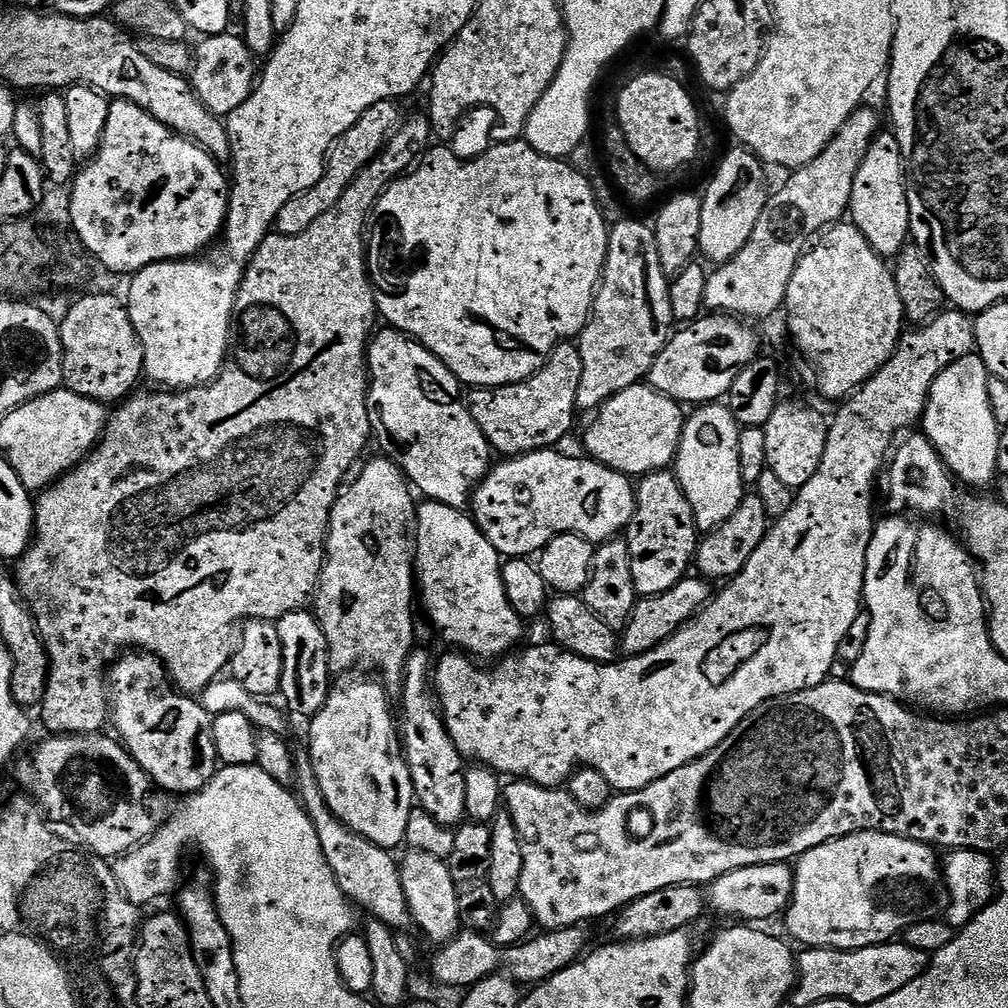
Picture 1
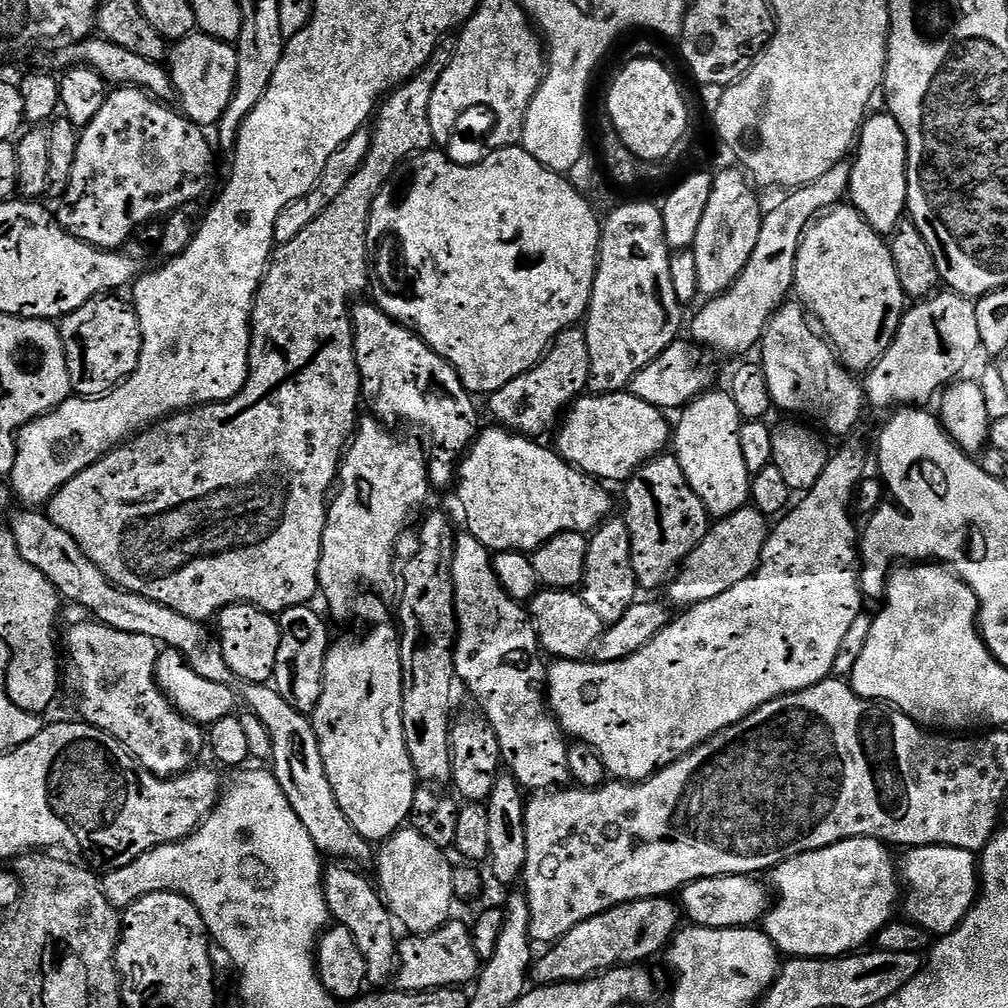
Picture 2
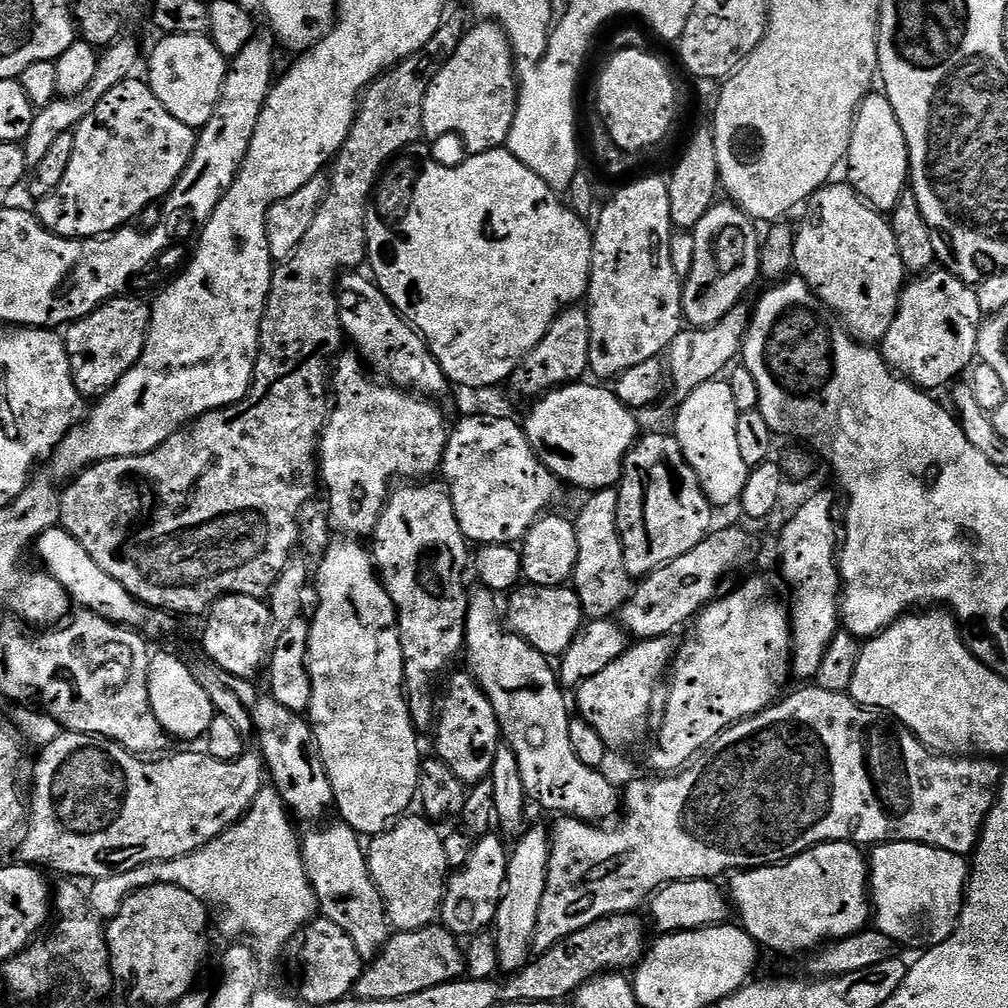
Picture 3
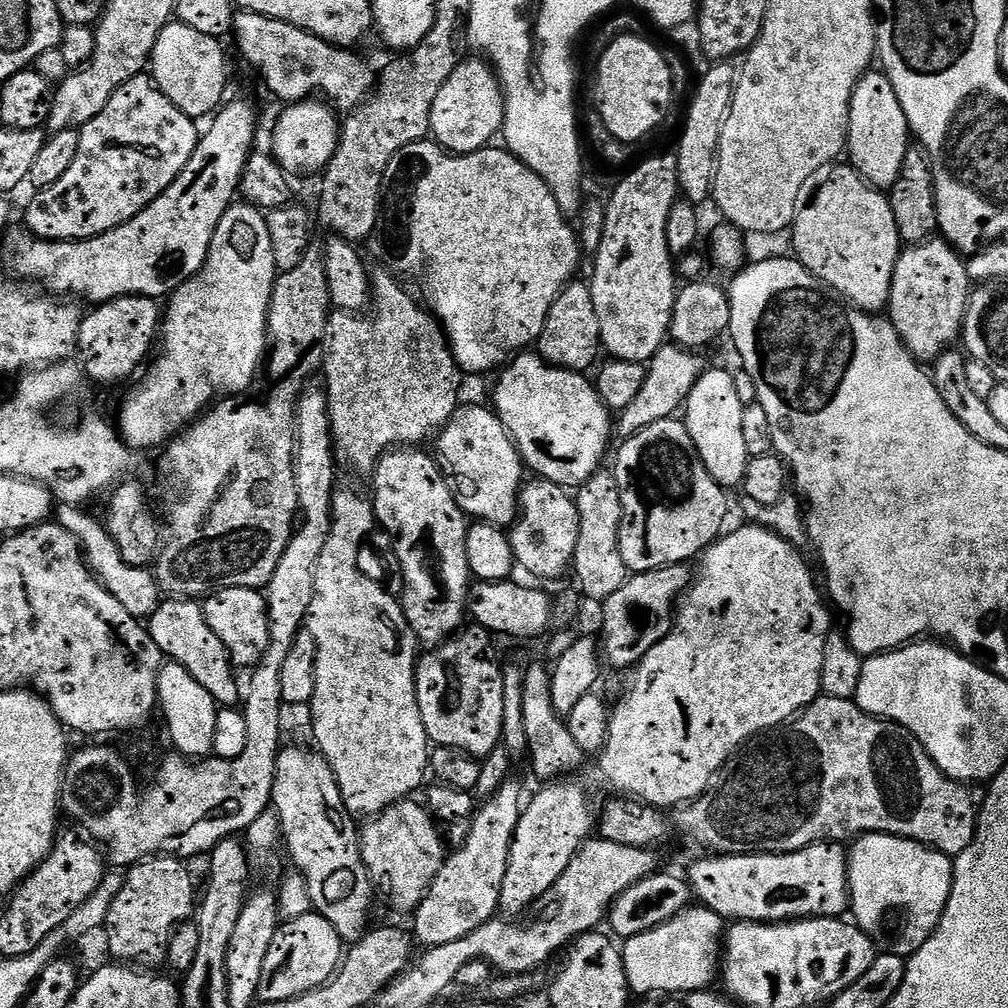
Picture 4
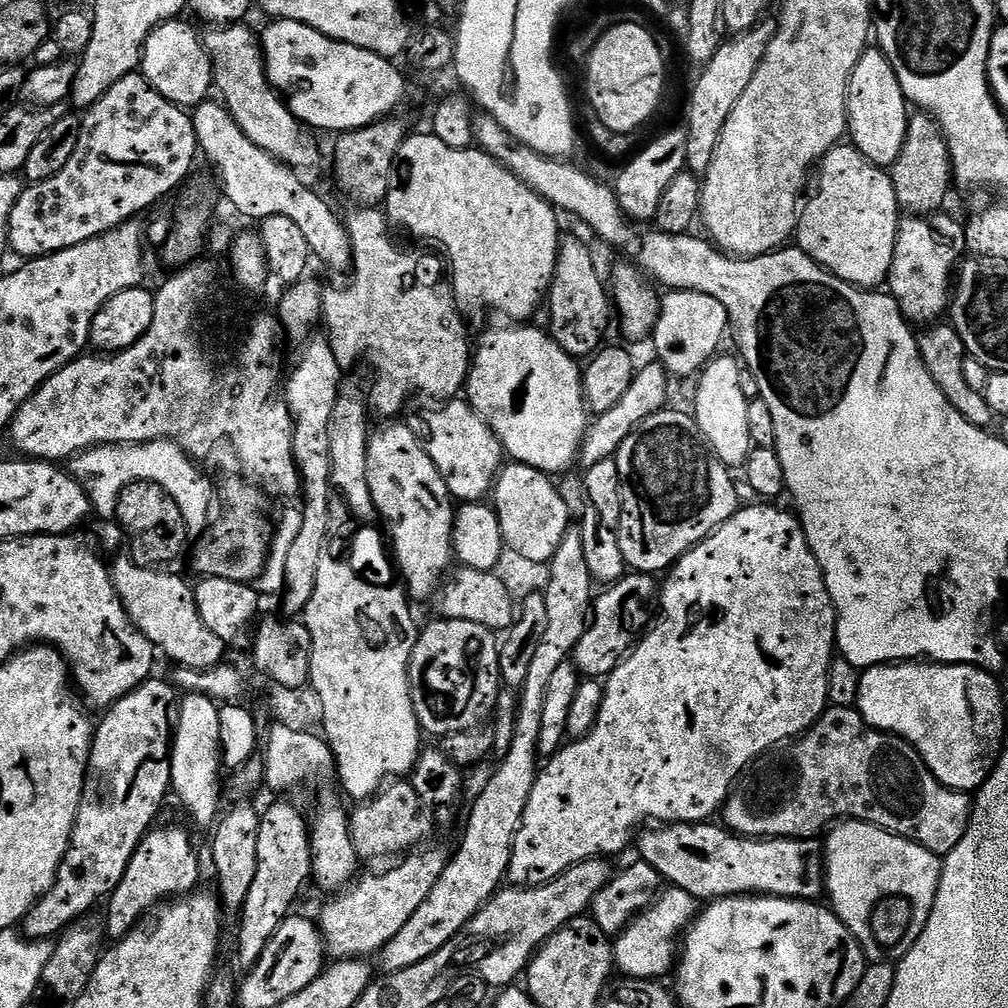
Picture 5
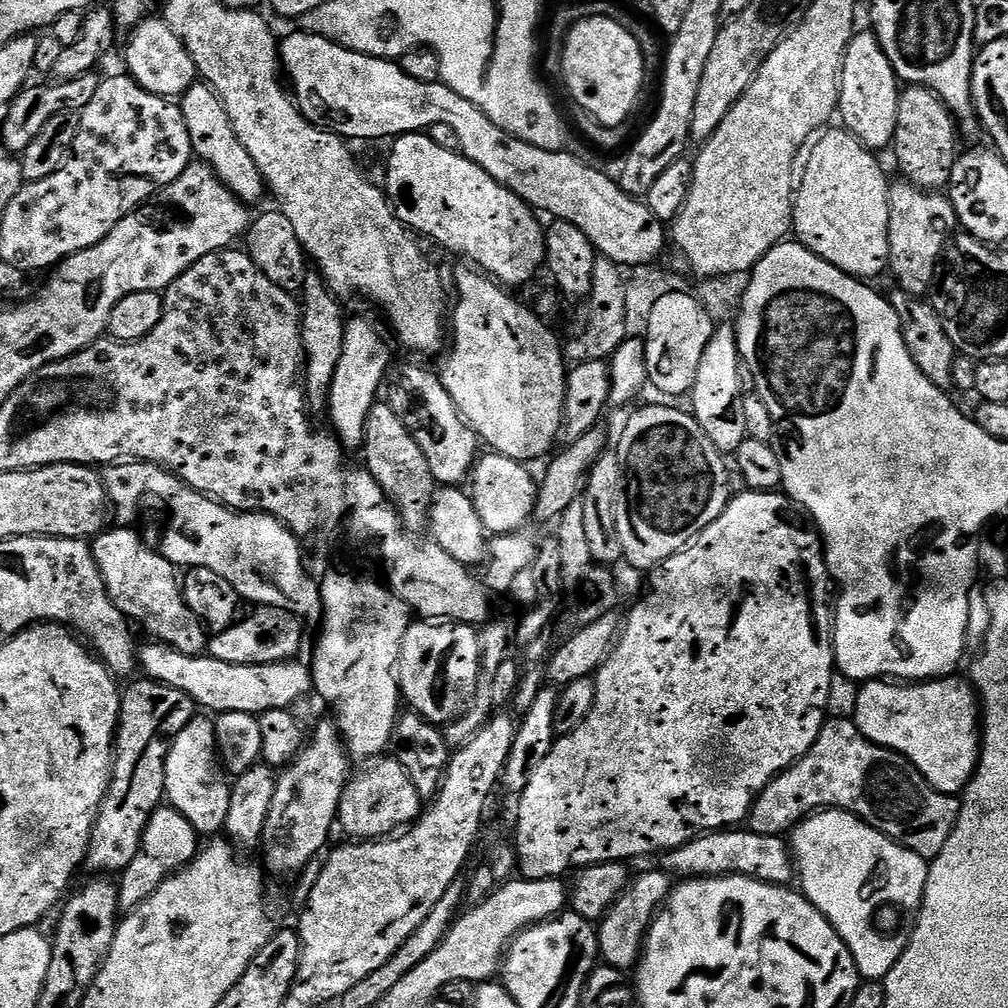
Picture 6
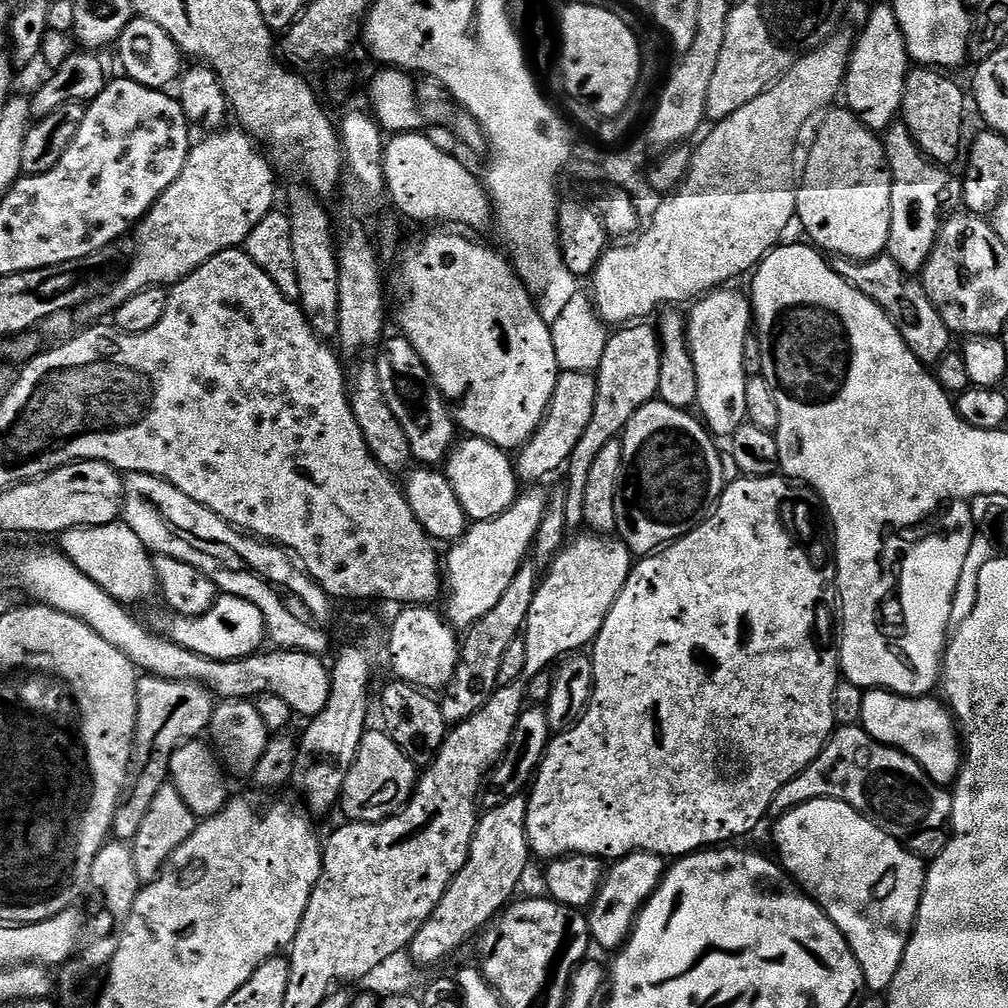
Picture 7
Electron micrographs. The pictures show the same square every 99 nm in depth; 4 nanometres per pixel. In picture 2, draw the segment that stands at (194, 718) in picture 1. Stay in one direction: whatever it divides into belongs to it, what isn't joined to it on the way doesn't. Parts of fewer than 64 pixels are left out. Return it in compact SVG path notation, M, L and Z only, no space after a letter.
M99 622L76 624L68 632L68 660L66 656L66 684L80 699L83 723L93 724L108 732L137 760L147 772L161 778L182 776L197 767L200 751L206 748L206 732L201 725L188 720L173 708L173 704L156 684L155 666L162 648L146 634L126 634Z

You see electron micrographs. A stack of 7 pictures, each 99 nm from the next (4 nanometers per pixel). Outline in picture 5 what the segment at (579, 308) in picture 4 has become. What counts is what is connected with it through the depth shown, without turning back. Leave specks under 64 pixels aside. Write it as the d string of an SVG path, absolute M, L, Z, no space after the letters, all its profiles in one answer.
M565 235L560 241L558 262L552 275L552 286L546 293L546 309L548 308L547 331L553 342L573 358L588 358L605 343L604 334L608 330L608 312L610 316L610 298L605 286L594 271L593 260L590 259L588 244L576 236Z

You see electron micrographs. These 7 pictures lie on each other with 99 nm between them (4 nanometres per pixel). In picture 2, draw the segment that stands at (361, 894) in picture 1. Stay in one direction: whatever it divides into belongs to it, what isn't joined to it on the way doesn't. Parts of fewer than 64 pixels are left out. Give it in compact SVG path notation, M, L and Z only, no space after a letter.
M271 683L244 684L239 689L238 696L243 703L244 700L248 703L247 711L251 715L257 716L262 722L262 726L266 726L266 734L270 734L270 746L272 747L270 771L275 776L278 786L282 786L282 790L286 794L286 802L290 802L294 814L298 814L298 822L302 822L302 826L306 826L306 834L310 834L310 842L314 842L316 849L325 857L336 856L332 858L339 858L344 862L368 859L371 861L374 856L373 845L366 838L362 838L362 834L358 834L358 830L354 830L354 826L350 826L350 818L346 818L346 814L342 814L342 806L338 806L338 798L334 798L334 790L330 786L330 778L326 778L322 750L318 746L318 738L311 719L305 713L294 710L294 706L290 706L290 702L286 702L286 698L282 698L282 694L278 694L278 690Z

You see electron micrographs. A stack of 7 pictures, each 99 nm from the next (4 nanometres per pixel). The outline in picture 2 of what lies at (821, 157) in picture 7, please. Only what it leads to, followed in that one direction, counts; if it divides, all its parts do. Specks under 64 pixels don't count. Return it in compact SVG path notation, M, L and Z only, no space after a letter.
M837 206L823 213L805 231L796 255L794 292L800 295L799 303L813 317L816 315L820 319L819 327L832 345L839 363L853 374L867 373L892 345L892 339L896 337L900 320L906 311L906 297L898 282L898 270L894 266L891 247L885 237L875 232L851 206Z

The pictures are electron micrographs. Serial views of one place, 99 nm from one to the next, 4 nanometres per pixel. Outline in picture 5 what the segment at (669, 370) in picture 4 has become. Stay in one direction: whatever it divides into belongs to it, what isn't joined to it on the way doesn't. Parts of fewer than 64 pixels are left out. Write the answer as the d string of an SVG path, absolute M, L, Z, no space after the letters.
M658 362L651 363L645 367L643 365L637 371L629 390L622 396L622 401L618 402L617 406L601 413L589 425L578 455L579 465L583 465L583 469L593 468L598 462L611 459L637 425L665 407L666 388L670 380L666 371Z

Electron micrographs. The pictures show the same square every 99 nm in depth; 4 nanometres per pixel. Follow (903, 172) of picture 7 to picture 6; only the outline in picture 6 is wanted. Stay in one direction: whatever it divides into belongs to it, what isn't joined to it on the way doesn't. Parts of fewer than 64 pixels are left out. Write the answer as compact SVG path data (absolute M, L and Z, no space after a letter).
M907 182L899 183L893 183L888 194L890 206L888 268L893 278L900 283L897 284L899 291L923 297L933 291L934 281L938 276L938 265L950 240L948 231L952 227L955 229L958 224L956 211L947 195L914 188Z

